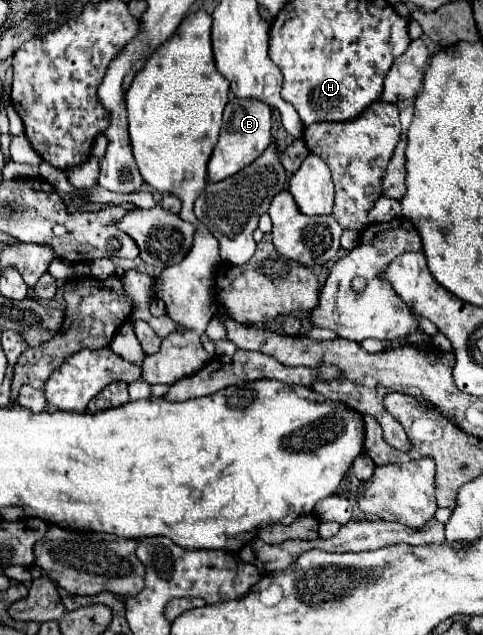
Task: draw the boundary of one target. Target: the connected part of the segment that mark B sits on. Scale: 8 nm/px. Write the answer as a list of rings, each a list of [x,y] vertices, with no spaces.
[[[231,98],[223,112],[219,142],[207,164],[207,180],[221,182],[237,174],[241,168],[249,166],[267,148],[269,142],[271,142],[271,108],[259,100]]]

